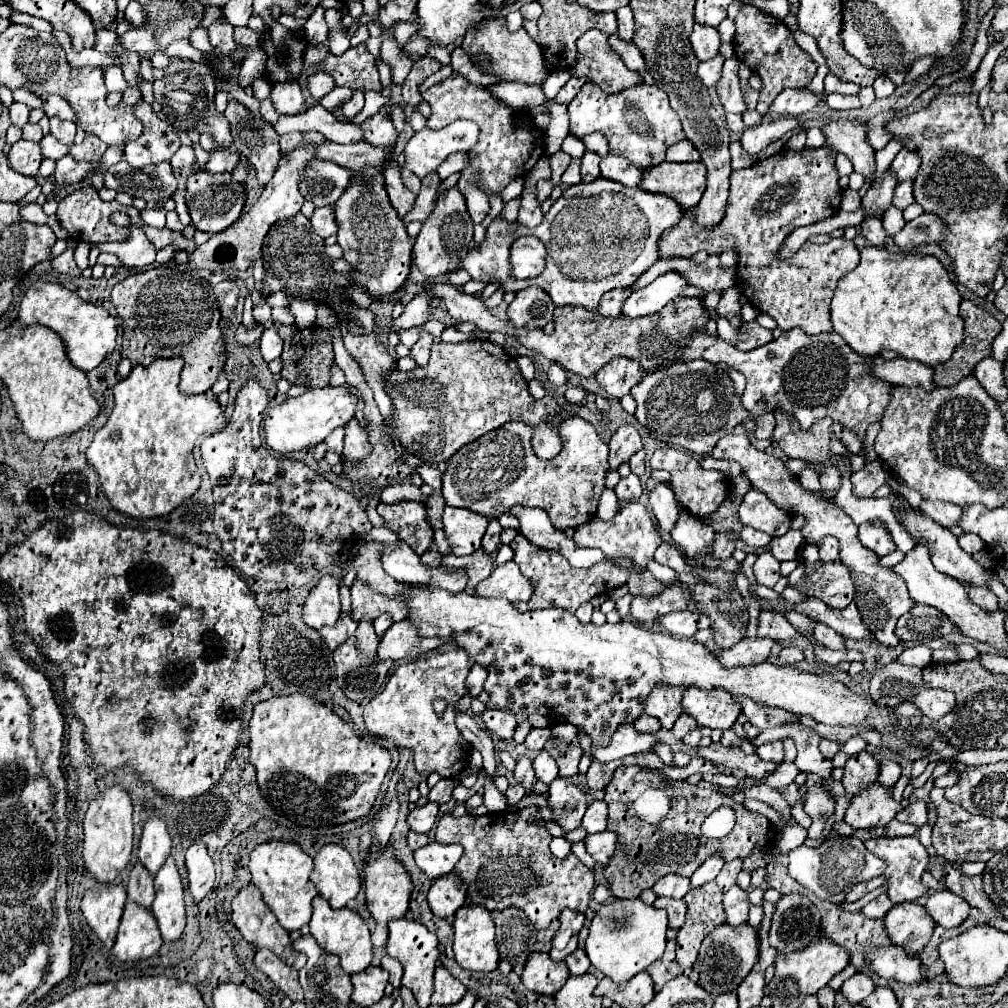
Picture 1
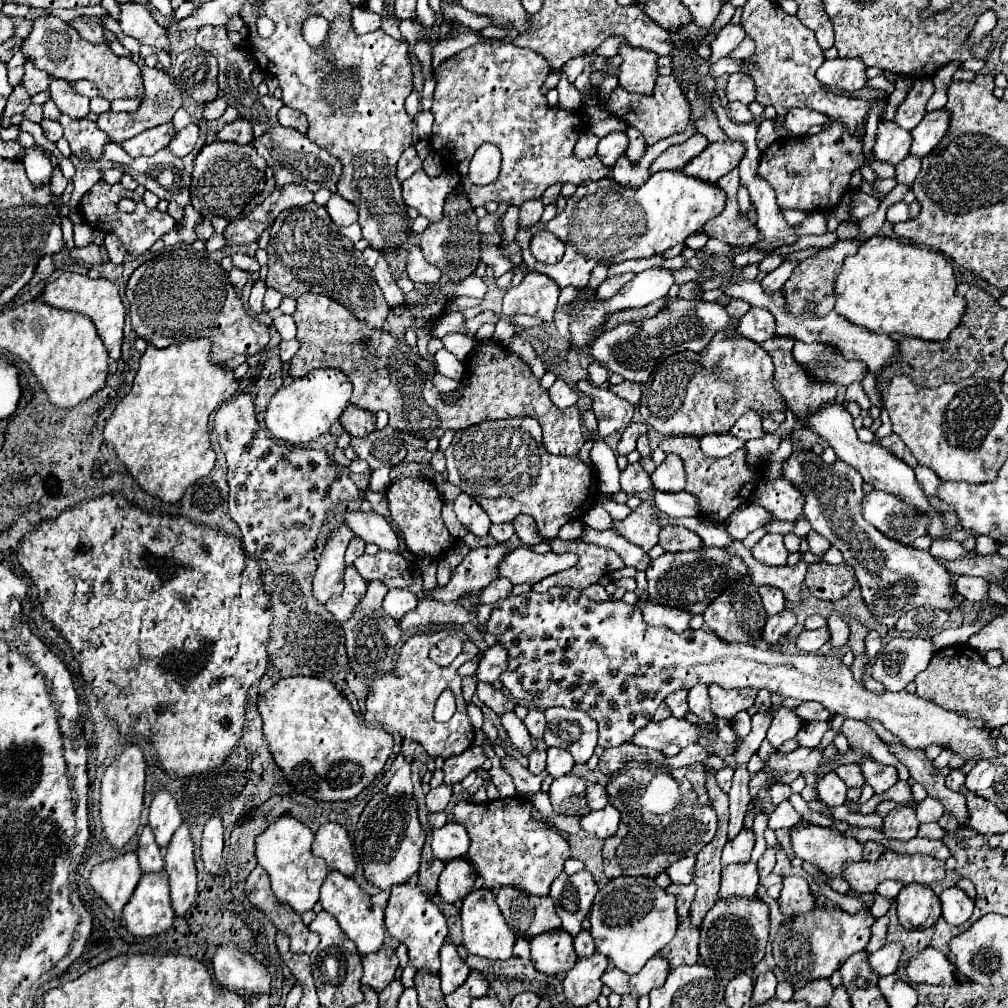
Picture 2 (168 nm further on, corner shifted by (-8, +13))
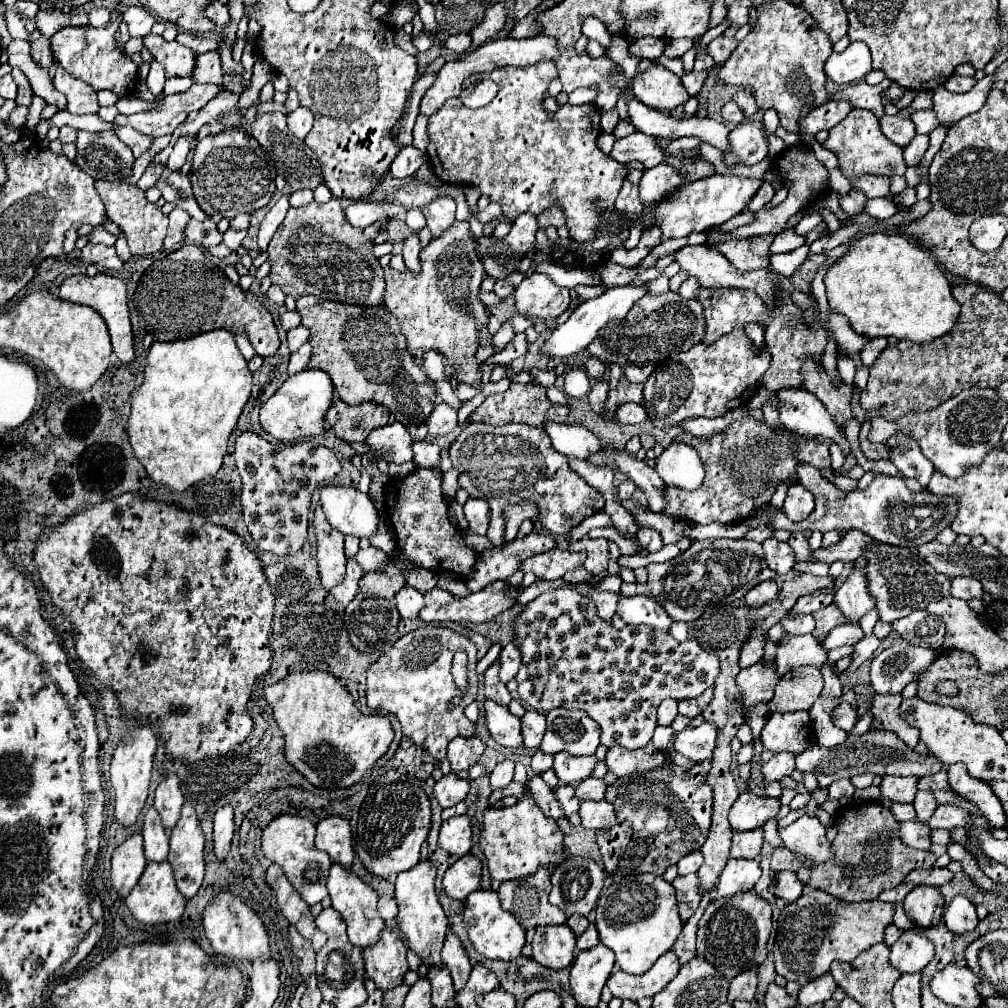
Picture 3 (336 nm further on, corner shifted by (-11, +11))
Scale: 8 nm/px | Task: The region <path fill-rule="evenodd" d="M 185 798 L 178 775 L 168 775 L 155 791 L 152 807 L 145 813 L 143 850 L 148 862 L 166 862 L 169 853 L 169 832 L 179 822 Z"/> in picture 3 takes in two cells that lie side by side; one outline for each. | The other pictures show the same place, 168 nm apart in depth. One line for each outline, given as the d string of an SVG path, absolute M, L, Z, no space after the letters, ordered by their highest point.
M168 775L164 777L155 791L152 806L159 812L162 827L166 832L171 832L175 824L179 822L185 802L179 776Z
M152 806L143 819L143 850L148 862L166 862L169 853L169 833L162 827L159 812Z

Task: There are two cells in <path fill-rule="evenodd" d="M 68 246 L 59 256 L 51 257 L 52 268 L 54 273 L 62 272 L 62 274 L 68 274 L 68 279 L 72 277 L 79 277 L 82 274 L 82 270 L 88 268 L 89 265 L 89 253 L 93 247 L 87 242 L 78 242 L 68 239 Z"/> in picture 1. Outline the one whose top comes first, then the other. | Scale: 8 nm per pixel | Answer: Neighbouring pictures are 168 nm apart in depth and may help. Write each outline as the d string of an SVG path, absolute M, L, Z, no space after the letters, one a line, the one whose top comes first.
M68 239L68 246L59 256L51 257L52 268L54 273L62 272L62 274L68 274L68 279L72 277L79 277L82 274L82 270L76 266L74 261L74 251L77 247L77 243L74 240Z
M78 242L75 248L74 261L80 270L85 270L89 265L89 253L93 246L87 242Z

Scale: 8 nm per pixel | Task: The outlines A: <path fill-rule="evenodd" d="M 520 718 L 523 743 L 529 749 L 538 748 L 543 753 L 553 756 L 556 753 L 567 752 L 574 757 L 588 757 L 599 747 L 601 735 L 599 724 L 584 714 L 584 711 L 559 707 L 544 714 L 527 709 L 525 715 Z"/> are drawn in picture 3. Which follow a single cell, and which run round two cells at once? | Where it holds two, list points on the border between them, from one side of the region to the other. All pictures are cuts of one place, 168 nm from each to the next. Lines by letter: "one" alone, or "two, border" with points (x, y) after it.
A: two, border (546, 714), (545, 731), (538, 748)

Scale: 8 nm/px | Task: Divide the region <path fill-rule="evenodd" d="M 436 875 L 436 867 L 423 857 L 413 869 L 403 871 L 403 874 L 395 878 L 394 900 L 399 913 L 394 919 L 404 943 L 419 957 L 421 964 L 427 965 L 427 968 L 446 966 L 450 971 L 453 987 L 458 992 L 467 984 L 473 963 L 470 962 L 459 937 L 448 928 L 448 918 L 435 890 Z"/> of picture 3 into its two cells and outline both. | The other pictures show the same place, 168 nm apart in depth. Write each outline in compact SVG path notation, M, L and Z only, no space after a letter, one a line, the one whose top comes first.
M423 857L413 869L403 871L403 874L399 874L393 881L395 885L394 900L399 907L399 913L394 918L398 930L408 949L414 951L421 964L427 965L427 968L443 965L441 951L446 932L449 930L448 918L435 890L436 875L436 867L430 863L430 860Z
M451 930L446 932L441 958L442 964L450 971L455 991L462 991L470 977L473 963L470 962L459 937Z

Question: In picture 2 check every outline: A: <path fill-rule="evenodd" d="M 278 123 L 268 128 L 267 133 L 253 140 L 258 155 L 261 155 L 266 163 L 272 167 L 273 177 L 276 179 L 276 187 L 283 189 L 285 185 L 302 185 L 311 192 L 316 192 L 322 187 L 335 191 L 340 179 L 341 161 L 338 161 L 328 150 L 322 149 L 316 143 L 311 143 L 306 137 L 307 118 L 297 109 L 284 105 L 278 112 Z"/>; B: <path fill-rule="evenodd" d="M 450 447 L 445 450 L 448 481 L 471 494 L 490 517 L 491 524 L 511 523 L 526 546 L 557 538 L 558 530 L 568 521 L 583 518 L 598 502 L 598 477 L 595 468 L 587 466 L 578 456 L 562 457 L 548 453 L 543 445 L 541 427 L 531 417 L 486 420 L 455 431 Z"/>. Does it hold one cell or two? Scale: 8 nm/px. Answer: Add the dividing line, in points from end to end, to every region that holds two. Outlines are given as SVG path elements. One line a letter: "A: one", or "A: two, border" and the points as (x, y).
A: two, border (278, 122), (284, 126), (295, 127), (304, 134)
B: two, border (510, 521), (522, 513), (528, 514), (534, 520), (535, 527), (546, 539)

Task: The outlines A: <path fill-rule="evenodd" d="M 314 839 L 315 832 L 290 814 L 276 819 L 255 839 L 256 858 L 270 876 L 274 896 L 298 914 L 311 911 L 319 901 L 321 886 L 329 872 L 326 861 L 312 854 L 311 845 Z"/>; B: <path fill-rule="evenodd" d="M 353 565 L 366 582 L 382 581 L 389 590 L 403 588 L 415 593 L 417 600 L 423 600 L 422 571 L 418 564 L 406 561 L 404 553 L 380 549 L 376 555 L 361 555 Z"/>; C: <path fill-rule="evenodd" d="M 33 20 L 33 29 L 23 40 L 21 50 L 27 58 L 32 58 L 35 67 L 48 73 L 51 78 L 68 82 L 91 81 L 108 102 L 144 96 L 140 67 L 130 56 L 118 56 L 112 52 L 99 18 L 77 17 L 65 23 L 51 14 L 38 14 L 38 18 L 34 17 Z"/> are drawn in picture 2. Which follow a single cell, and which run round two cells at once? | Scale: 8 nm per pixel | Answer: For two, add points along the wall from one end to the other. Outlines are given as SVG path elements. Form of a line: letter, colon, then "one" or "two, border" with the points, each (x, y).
A: one
B: one
C: two, border (67, 24), (87, 40), (94, 43), (106, 42), (108, 44)

